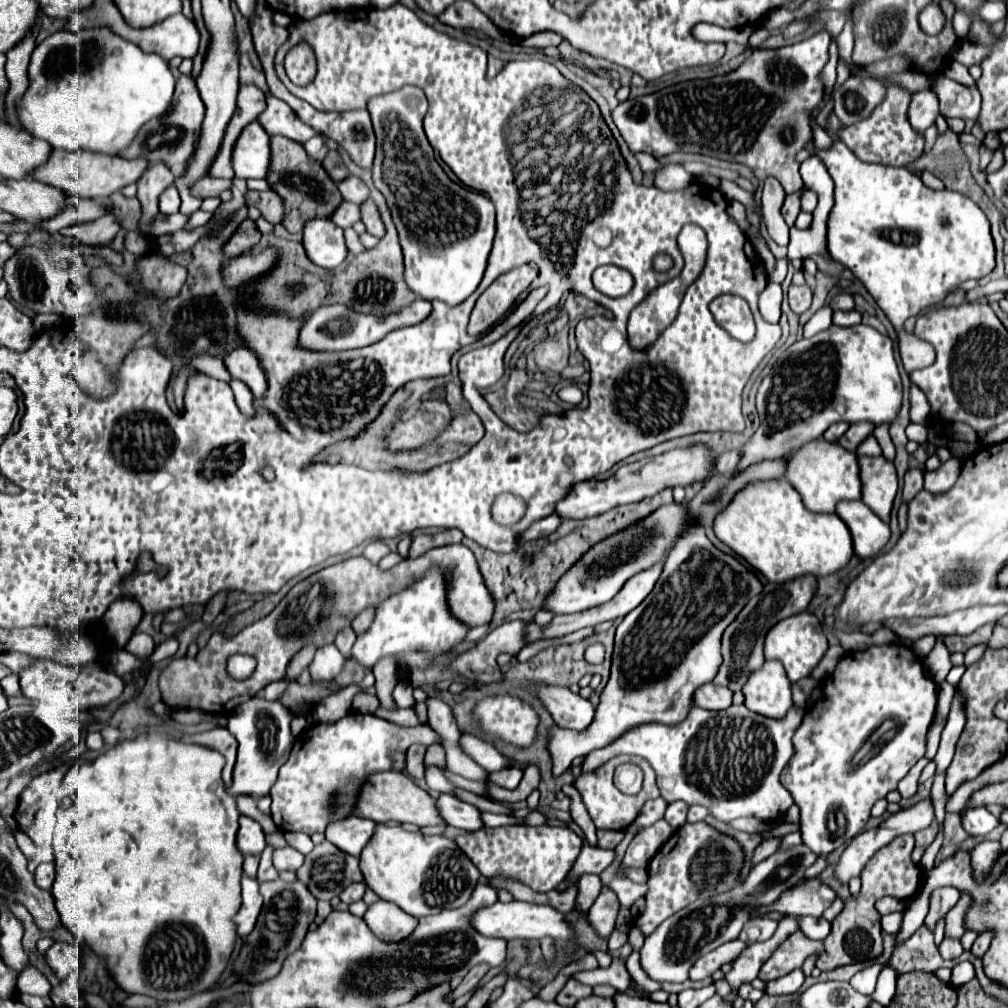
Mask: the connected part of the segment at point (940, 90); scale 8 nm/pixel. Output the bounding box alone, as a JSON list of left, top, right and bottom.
[933,77,981,119]

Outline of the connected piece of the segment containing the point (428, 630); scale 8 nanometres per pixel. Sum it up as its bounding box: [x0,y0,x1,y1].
[353,569,469,669]

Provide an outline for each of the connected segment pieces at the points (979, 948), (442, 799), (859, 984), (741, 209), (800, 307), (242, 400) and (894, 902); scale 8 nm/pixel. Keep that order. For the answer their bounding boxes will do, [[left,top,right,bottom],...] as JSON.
[[971,933,991,957],[435,795,483,831],[851,963,887,995],[727,201,749,231],[789,285,813,315],[229,379,253,415],[877,897,903,915]]

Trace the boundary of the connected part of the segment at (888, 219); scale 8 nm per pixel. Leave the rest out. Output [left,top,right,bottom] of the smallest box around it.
[817,141,995,373]

